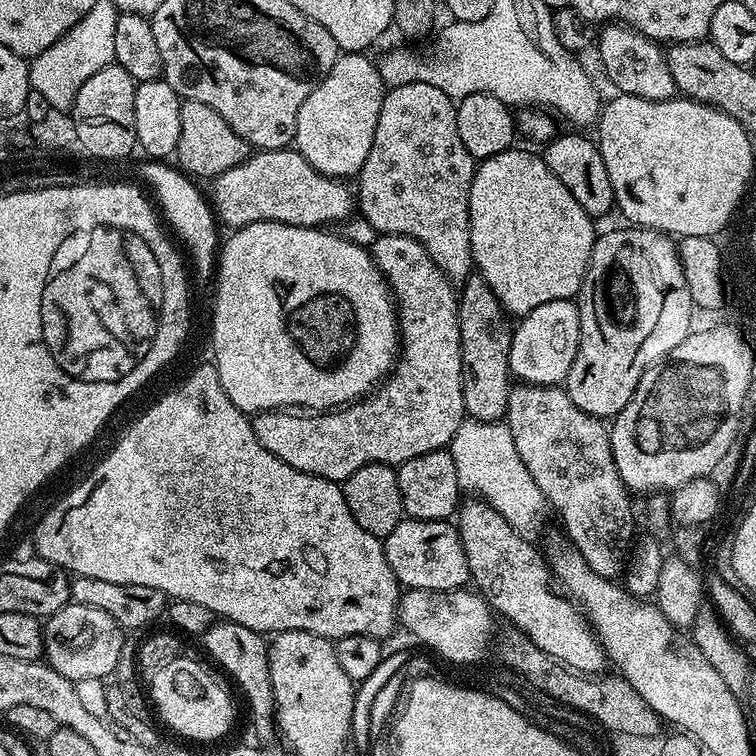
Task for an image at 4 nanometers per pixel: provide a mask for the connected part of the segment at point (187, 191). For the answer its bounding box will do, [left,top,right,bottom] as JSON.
[136,160,220,288]

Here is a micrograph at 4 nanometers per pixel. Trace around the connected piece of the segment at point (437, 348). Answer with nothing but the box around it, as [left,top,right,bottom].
[251,234,466,482]

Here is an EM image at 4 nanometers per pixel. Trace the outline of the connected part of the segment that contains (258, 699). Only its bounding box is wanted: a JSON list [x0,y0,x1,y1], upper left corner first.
[202,619,276,742]

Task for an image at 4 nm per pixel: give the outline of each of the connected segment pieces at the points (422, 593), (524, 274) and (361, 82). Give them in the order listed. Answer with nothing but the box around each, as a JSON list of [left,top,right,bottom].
[[399,588,494,664],[470,146,598,318],[295,52,386,177]]

